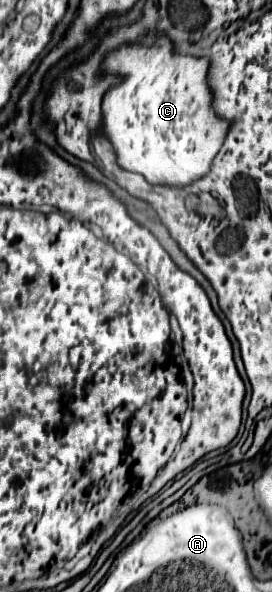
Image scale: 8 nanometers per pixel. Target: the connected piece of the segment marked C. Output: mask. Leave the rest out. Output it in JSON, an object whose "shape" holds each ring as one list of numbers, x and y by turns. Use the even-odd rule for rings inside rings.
{"shape":[[154,33,148,35,142,41,142,45,122,47,104,59,102,65,104,73,116,73,124,77,124,81,112,87,102,101,104,113,102,129,114,145,120,167,144,175,148,183,166,183,178,187,184,183,192,183,208,173,214,155,220,151,224,143,228,123,218,119,210,107,212,93,206,85,206,67,208,67,206,59,182,57,178,53,174,59,172,43,166,37,156,39]]}

